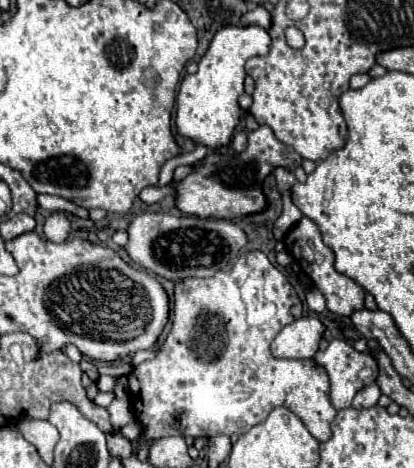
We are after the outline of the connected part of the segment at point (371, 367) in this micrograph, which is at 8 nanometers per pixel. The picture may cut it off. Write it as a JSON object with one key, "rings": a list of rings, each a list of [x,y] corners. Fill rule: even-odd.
{"rings":[[[342,338],[332,340],[326,350],[322,350],[322,352],[318,352],[314,356],[314,360],[318,364],[322,364],[326,368],[326,372],[328,372],[328,378],[330,378],[330,402],[332,402],[332,406],[336,410],[350,408],[356,392],[362,390],[364,386],[374,384],[376,378],[378,378],[378,362],[376,362],[376,358],[370,352],[354,350],[354,346],[350,346]]]}

